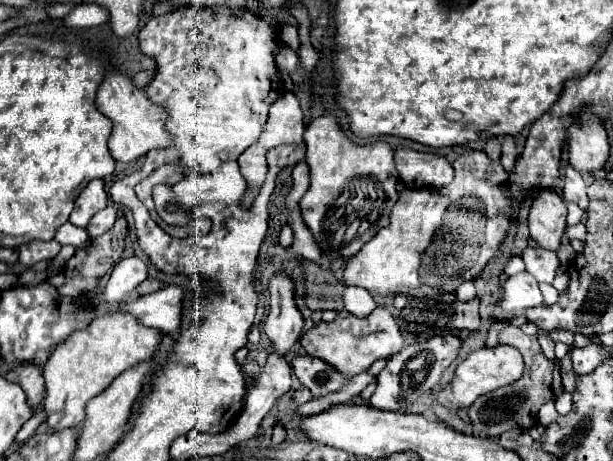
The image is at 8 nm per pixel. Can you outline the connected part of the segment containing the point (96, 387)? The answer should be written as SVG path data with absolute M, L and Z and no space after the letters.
M111 312L97 316L87 328L75 330L61 346L57 346L43 364L45 386L49 392L67 392L59 428L77 428L85 420L85 404L101 394L121 372L135 362L149 360L161 340L161 332L141 326L133 314Z

